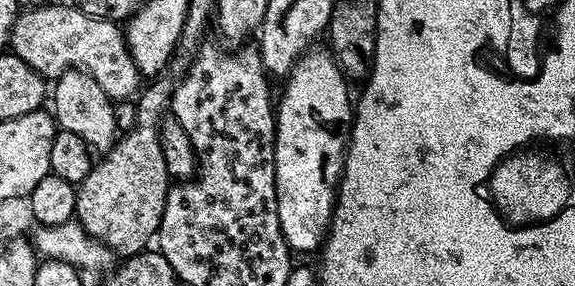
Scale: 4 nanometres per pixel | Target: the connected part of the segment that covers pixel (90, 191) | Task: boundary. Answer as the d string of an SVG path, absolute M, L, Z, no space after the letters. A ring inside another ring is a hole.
M159 76L148 82L151 83L148 86L146 83L142 87L141 93L135 102L135 123L133 128L126 131L115 142L114 146L92 165L89 176L85 176L85 180L78 183L75 192L77 196L77 204L75 205L76 221L85 228L91 238L103 242L107 249L121 258L139 254L158 235L169 189L165 156L161 156L159 120L168 113L173 93L173 82L170 82L167 76Z

